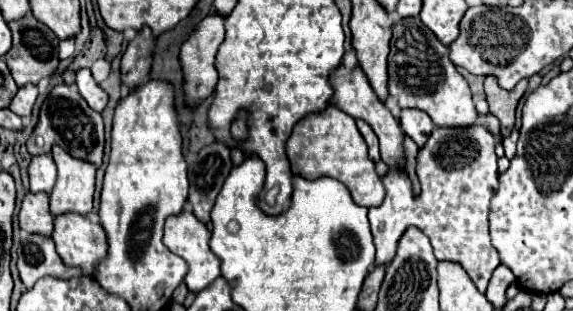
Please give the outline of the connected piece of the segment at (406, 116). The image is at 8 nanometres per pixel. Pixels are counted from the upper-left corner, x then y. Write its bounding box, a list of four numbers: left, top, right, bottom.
[399,109,435,147]

